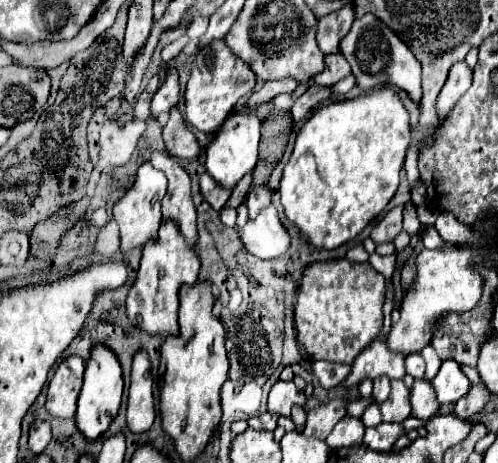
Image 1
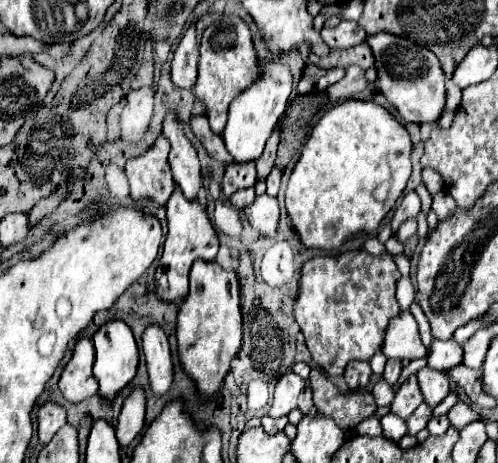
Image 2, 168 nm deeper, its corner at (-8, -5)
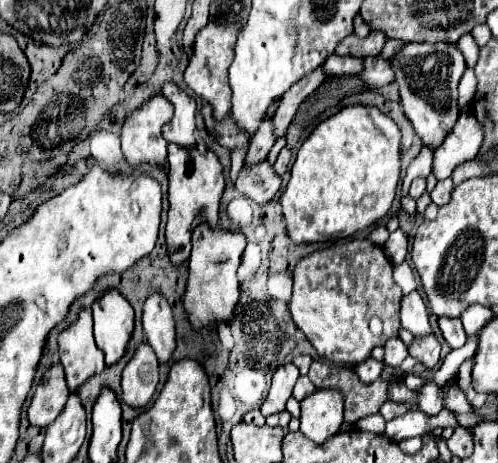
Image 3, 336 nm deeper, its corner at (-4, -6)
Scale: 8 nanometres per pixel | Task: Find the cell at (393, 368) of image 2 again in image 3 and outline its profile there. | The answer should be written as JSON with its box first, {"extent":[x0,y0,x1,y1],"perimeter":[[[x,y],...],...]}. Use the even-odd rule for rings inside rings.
{"extent":[384,338,408,368],"perimeter":[[[400,338],[388,340],[388,344],[384,346],[384,350],[386,350],[384,364],[390,366],[390,368],[398,368],[404,362],[404,358],[408,356],[408,348],[404,346],[404,342]]]}

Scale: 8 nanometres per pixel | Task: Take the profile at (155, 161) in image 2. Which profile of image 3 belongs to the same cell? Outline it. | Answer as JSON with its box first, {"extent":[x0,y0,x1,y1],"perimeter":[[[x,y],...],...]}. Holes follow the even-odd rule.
{"extent":[122,94,172,170],"perimeter":[[[156,94],[154,98],[150,98],[146,104],[142,104],[138,110],[134,110],[122,128],[122,154],[128,160],[132,170],[138,170],[142,166],[156,166],[156,168],[164,168],[166,166],[166,156],[168,156],[168,144],[162,138],[162,128],[164,124],[168,124],[172,120],[172,104],[162,96]]]}

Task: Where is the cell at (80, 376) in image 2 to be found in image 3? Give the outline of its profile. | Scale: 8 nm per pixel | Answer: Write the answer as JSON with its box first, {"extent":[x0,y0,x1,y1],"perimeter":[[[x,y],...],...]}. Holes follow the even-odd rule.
{"extent":[60,310,104,392],"perimeter":[[[82,310],[78,320],[60,336],[60,364],[66,372],[68,390],[76,392],[90,376],[104,370],[104,356],[92,336],[92,312]]]}

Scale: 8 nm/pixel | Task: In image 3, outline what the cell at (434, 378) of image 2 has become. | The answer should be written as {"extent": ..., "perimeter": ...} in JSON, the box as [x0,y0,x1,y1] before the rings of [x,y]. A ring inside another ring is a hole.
{"extent":[408,334,440,370],"perimeter":[[[432,334],[422,338],[422,340],[414,340],[412,346],[408,348],[408,352],[412,354],[412,358],[422,362],[426,366],[426,370],[434,370],[438,366],[440,344],[438,344],[438,340]]]}

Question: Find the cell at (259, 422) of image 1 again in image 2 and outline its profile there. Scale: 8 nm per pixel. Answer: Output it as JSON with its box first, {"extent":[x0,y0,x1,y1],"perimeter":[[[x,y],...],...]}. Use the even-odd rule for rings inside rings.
{"extent":[262,417,288,433],"perimeter":[[[262,417],[262,427],[266,433],[278,433],[278,431],[284,431],[284,425],[288,423],[288,417],[278,417],[278,419],[272,419],[272,417]]]}

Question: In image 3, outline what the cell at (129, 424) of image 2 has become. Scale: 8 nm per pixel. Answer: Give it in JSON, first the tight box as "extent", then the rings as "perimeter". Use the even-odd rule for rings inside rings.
{"extent":[122,344,158,408],"perimeter":[[[142,344],[122,372],[122,402],[130,408],[144,408],[158,384],[156,354],[148,344]]]}

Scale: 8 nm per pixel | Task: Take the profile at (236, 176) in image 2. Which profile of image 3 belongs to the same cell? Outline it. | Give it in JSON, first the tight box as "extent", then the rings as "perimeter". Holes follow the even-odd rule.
{"extent":[242,120,274,168],"perimeter":[[[266,120],[260,130],[256,132],[254,140],[250,142],[250,148],[246,152],[246,158],[244,158],[244,166],[242,168],[248,168],[248,164],[260,164],[260,160],[266,160],[270,148],[274,146],[274,136],[272,136],[272,120]]]}

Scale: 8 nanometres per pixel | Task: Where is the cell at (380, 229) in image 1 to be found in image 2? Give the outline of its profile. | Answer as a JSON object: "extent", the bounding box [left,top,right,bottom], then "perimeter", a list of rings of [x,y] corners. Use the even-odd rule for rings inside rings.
{"extent":[392,191,420,231],"perimeter":[[[416,191],[406,193],[404,199],[402,199],[402,203],[400,203],[400,207],[398,207],[396,213],[394,213],[394,219],[392,219],[392,231],[396,231],[406,219],[416,217],[418,211],[420,211],[420,197],[416,195]]]}

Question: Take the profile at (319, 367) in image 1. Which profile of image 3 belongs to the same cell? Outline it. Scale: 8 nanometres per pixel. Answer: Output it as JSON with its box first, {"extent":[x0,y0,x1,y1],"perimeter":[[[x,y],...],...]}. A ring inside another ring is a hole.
{"extent":[354,358,384,384],"perimeter":[[[370,358],[370,360],[364,360],[364,362],[356,364],[354,372],[356,372],[358,380],[362,380],[364,384],[370,384],[370,382],[374,382],[382,374],[382,368],[384,368],[382,362],[376,362],[374,358]]]}

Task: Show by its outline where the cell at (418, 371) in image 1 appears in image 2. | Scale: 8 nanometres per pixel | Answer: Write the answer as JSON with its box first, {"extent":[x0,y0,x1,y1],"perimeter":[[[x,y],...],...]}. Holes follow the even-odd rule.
{"extent":[428,337,462,371],"perimeter":[[[454,337],[446,339],[446,341],[434,339],[432,349],[428,353],[430,367],[438,367],[440,371],[446,371],[450,367],[460,365],[460,359],[462,359],[462,347],[460,347],[460,343],[456,343]]]}

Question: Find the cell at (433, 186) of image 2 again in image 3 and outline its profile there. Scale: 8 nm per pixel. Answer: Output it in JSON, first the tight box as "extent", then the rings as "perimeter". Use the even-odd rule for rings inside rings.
{"extent":[432,112,482,180],"perimeter":[[[462,112],[456,122],[456,128],[450,132],[450,136],[444,138],[444,144],[434,152],[432,174],[436,176],[436,180],[446,180],[454,170],[454,164],[474,158],[480,150],[480,144],[482,130],[476,118],[470,112]]]}

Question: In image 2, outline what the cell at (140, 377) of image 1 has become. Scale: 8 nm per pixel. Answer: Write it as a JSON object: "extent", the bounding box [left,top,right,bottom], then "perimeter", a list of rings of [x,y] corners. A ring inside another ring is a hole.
{"extent":[142,325,172,393],"perimeter":[[[148,325],[142,335],[144,355],[154,393],[166,393],[172,383],[172,353],[170,343],[160,325]]]}

